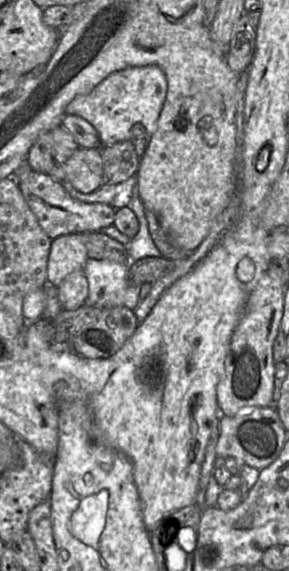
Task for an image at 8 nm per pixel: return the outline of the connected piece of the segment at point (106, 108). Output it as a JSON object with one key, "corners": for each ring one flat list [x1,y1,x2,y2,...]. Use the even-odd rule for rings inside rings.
{"corners":[[156,65,128,67,113,72,91,92,75,97,66,107,66,114,87,120,97,131,101,146,119,141,133,140,131,127,141,123,145,127,146,147,156,130,167,94,167,79]]}

